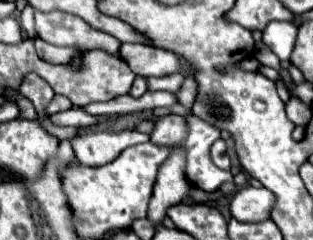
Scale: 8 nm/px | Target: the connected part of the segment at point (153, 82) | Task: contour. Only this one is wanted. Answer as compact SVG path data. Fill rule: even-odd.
M168 74L168 76L152 76L148 78L148 90L166 90L166 92L176 92L182 84L182 74Z

